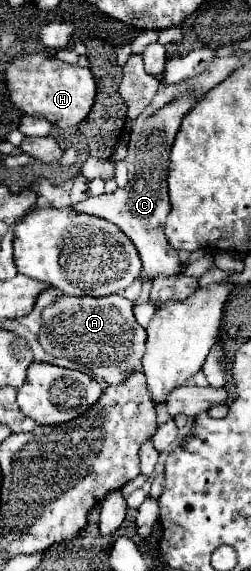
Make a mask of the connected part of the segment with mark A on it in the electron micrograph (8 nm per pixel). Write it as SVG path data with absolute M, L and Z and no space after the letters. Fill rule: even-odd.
M120 295L108 297L58 297L40 317L38 341L54 357L80 363L106 385L120 383L132 369L140 369L146 331L136 323L132 303Z

